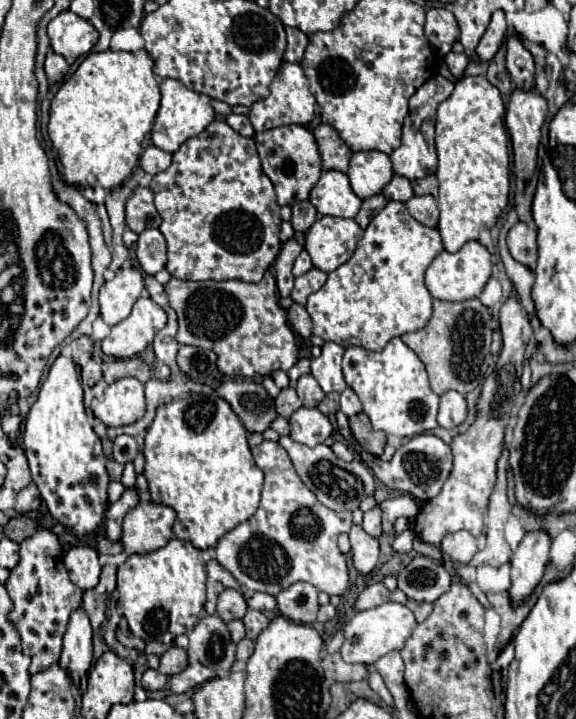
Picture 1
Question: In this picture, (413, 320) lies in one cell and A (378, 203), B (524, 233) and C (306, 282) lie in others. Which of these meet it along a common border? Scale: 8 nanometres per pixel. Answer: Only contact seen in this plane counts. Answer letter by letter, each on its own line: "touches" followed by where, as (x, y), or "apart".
A: touches (376, 215)
B: apart
C: touches (316, 290)

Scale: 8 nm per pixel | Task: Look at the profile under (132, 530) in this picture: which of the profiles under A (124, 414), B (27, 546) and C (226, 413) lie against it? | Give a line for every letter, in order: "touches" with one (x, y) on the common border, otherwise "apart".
A: apart
B: apart
C: touches (168, 507)

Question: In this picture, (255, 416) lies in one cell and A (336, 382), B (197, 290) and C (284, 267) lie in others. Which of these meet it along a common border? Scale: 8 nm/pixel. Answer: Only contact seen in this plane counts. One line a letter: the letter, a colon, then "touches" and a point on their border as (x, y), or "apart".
A: apart
B: touches (244, 378)
C: apart

